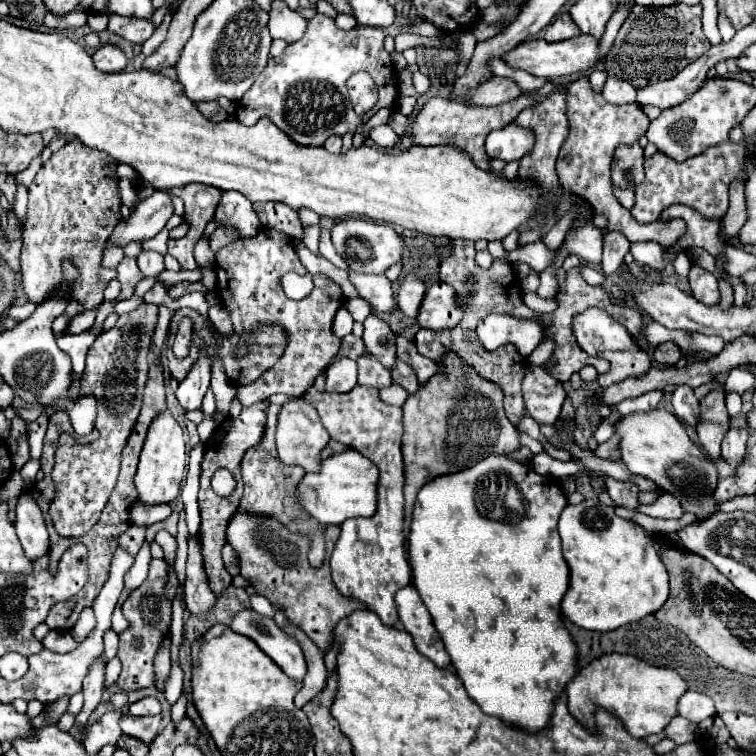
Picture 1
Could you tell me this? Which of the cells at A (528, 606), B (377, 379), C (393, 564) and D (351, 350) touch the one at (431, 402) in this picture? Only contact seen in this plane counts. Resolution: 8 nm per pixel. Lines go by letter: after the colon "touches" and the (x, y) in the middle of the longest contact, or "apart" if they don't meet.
A: touches (441, 476)
B: apart
C: touches (403, 470)
D: apart

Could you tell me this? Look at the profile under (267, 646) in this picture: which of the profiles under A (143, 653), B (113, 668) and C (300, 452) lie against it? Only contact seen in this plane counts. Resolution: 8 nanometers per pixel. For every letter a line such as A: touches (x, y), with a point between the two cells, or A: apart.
A: apart
B: apart
C: apart

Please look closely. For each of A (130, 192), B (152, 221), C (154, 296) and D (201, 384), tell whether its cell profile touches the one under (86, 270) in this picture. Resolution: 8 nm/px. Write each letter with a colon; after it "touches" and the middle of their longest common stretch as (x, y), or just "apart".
A: touches (119, 192)
B: touches (111, 232)
C: apart
D: apart

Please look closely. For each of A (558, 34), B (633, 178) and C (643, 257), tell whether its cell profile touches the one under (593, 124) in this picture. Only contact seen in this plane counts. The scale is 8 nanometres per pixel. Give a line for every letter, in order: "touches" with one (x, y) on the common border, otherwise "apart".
A: apart
B: touches (612, 159)
C: touches (651, 241)

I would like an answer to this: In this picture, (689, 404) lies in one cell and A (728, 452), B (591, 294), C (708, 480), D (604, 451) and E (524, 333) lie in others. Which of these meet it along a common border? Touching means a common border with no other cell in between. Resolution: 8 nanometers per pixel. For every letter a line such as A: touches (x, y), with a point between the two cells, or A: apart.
A: apart
B: apart
C: touches (680, 419)
D: apart
E: apart

